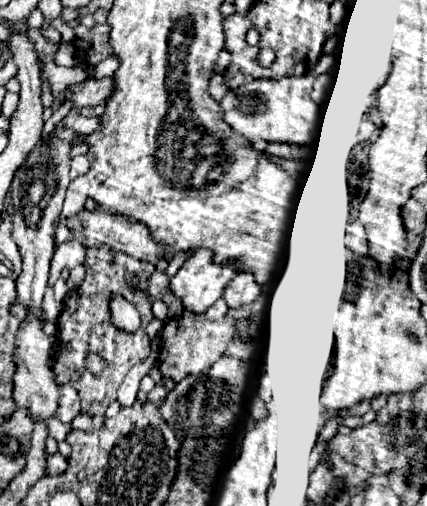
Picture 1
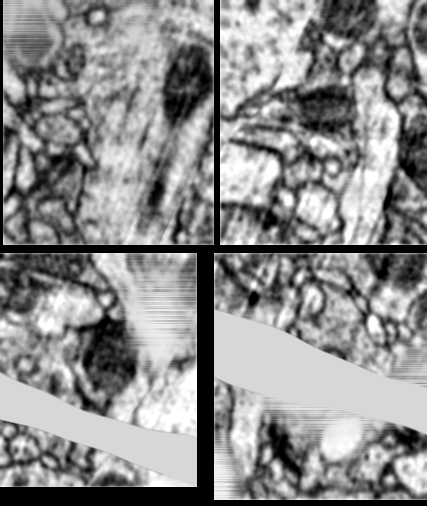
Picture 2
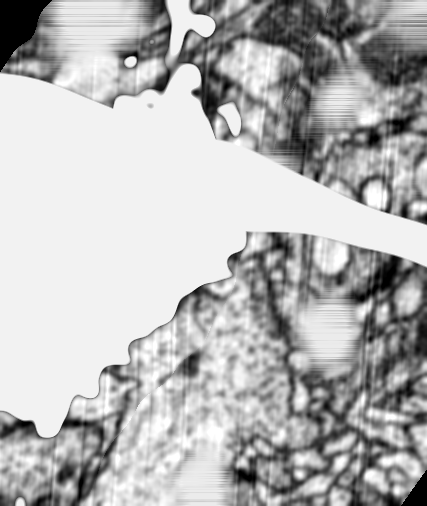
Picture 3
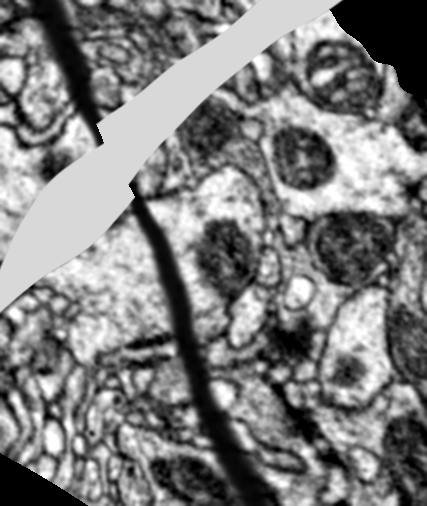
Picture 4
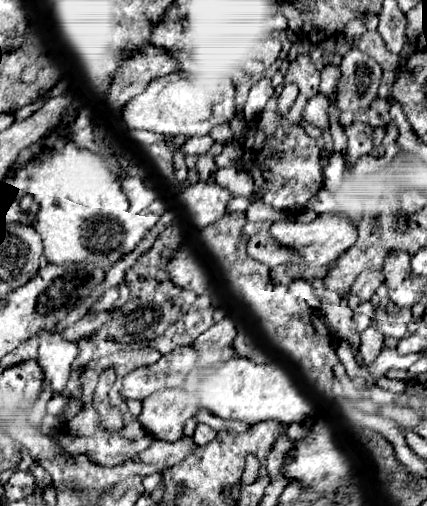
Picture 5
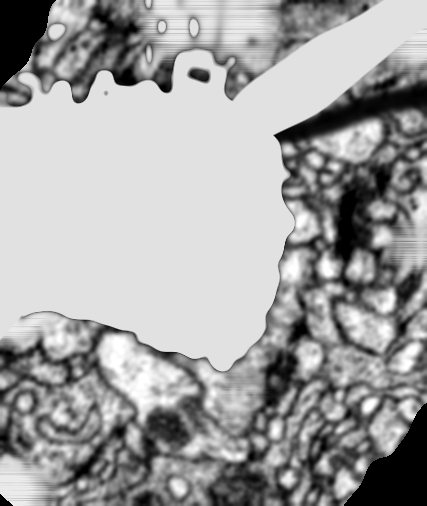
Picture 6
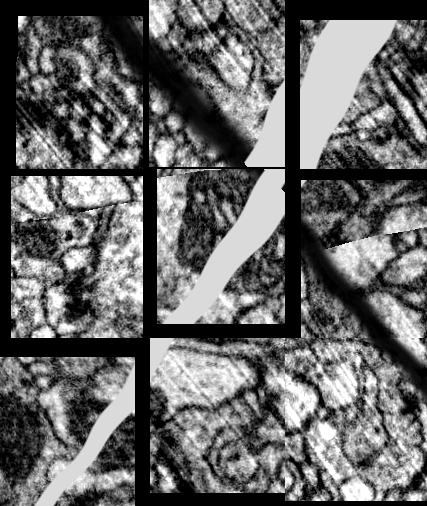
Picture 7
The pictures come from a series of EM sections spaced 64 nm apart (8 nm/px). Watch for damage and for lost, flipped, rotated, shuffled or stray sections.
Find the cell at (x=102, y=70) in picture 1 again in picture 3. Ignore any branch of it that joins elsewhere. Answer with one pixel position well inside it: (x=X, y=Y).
(x=243, y=465)

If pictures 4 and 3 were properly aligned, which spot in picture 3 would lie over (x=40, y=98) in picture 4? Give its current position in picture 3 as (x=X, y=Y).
(x=72, y=462)

